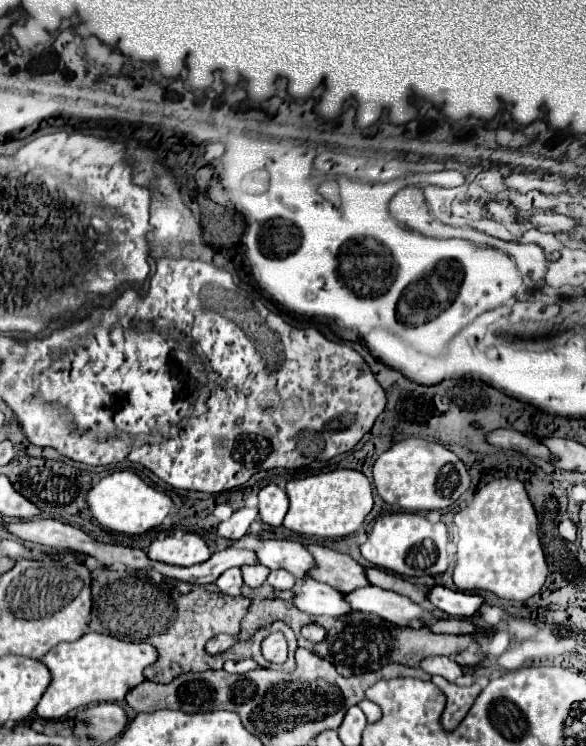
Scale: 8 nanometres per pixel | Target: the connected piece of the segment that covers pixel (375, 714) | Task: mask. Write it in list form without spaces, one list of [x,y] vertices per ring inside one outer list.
[[[363,700],[363,702],[359,704],[359,708],[365,712],[369,724],[373,724],[373,722],[377,722],[377,720],[381,718],[381,708],[379,708],[375,702],[371,702],[371,700]]]

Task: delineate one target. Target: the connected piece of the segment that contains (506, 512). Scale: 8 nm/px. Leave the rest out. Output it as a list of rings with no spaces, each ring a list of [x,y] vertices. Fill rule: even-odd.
[[[499,478],[485,484],[473,502],[455,514],[455,526],[459,542],[453,582],[461,592],[487,590],[503,600],[523,602],[541,590],[549,566],[539,540],[535,508],[519,480]]]

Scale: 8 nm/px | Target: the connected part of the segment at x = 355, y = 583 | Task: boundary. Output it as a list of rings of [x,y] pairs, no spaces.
[[[309,544],[307,548],[317,564],[317,568],[313,568],[313,578],[317,582],[325,582],[339,592],[351,592],[369,584],[363,566],[349,554],[341,554],[319,544]]]

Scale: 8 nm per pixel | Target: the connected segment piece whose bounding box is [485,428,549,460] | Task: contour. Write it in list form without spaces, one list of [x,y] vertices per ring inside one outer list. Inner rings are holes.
[[[493,430],[489,434],[485,434],[485,440],[493,446],[499,446],[499,448],[509,448],[509,450],[517,450],[517,452],[523,452],[527,456],[539,456],[543,460],[549,460],[549,450],[539,444],[537,440],[521,434],[521,432],[515,432],[515,430]]]

